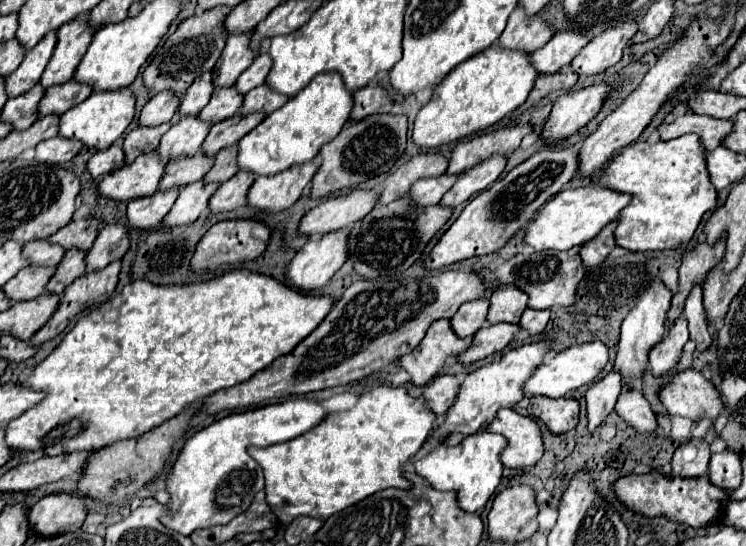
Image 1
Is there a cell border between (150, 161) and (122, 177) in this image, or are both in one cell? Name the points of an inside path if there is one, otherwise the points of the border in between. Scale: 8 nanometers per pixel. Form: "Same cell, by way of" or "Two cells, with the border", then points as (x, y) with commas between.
Same cell, by way of (148, 172), (133, 172)

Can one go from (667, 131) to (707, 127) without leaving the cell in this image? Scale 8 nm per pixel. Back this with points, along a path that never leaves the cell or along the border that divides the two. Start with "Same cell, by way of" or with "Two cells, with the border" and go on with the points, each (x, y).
Same cell, by way of (688, 121)

